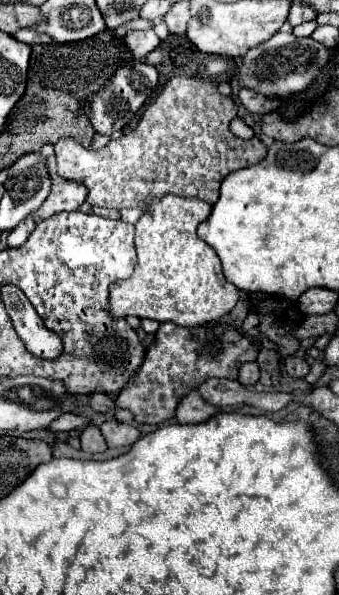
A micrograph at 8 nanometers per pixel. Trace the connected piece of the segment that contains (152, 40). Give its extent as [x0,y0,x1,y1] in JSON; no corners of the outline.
[125,30,159,58]

